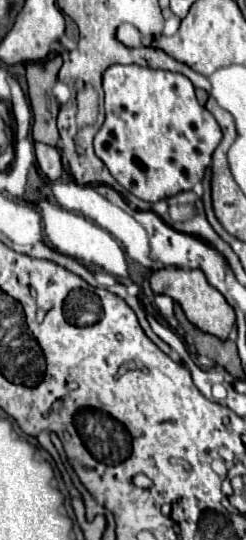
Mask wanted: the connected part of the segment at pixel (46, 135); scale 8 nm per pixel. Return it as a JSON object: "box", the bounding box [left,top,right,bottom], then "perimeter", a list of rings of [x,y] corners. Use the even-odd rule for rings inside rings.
{"box":[27,54,61,146],"perimeter":[[[61,54],[43,60],[43,62],[29,62],[27,64],[27,82],[29,82],[29,100],[33,110],[33,140],[43,142],[49,146],[57,146],[59,132],[57,132],[57,112],[59,102],[53,96],[51,88],[57,80],[57,72],[61,68]]]}

